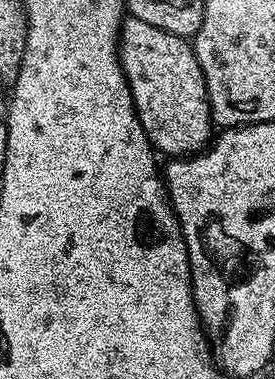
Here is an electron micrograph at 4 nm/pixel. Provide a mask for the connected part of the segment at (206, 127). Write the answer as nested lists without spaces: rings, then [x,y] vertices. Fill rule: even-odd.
[[[134,18],[124,19],[119,33],[119,64],[127,79],[137,118],[152,145],[160,153],[163,151],[164,157],[186,158],[208,147],[213,136],[211,103],[207,100],[205,78],[195,57],[195,49],[184,37],[157,30],[157,26],[149,26]]]

